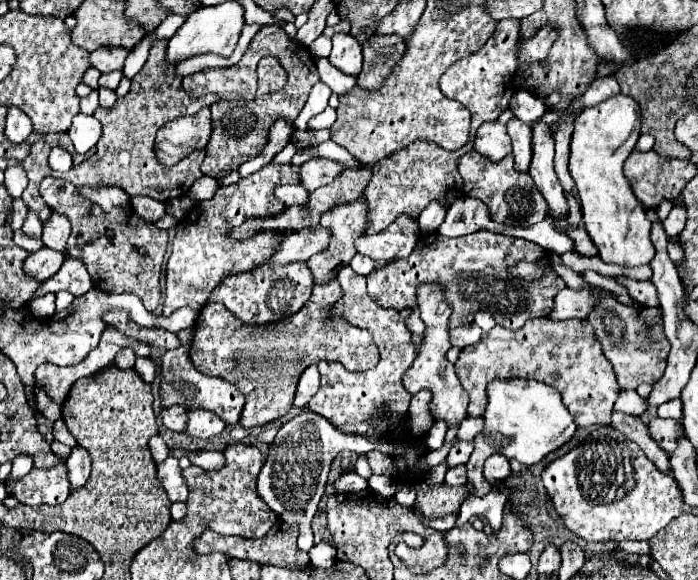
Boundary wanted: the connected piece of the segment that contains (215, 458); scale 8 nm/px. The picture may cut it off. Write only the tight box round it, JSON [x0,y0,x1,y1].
[190,451,226,471]

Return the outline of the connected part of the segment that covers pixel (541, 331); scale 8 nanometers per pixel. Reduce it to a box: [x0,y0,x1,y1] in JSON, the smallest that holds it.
[456,317,620,427]

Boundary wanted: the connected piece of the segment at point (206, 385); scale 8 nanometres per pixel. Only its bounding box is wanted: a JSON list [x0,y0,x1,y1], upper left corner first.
[160,347,244,425]

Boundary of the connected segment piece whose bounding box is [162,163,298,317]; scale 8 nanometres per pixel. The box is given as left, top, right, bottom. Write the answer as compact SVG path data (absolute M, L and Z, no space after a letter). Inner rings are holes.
M264 165L254 175L240 179L234 185L222 185L208 201L196 203L182 221L176 225L172 241L172 255L166 265L166 301L162 317L170 317L180 307L200 309L218 281L230 273L252 271L274 251L274 245L282 239L278 233L258 233L250 241L226 239L226 231L252 217L270 217L282 211L282 205L272 195L272 189L282 183L298 183L298 167L294 165Z

